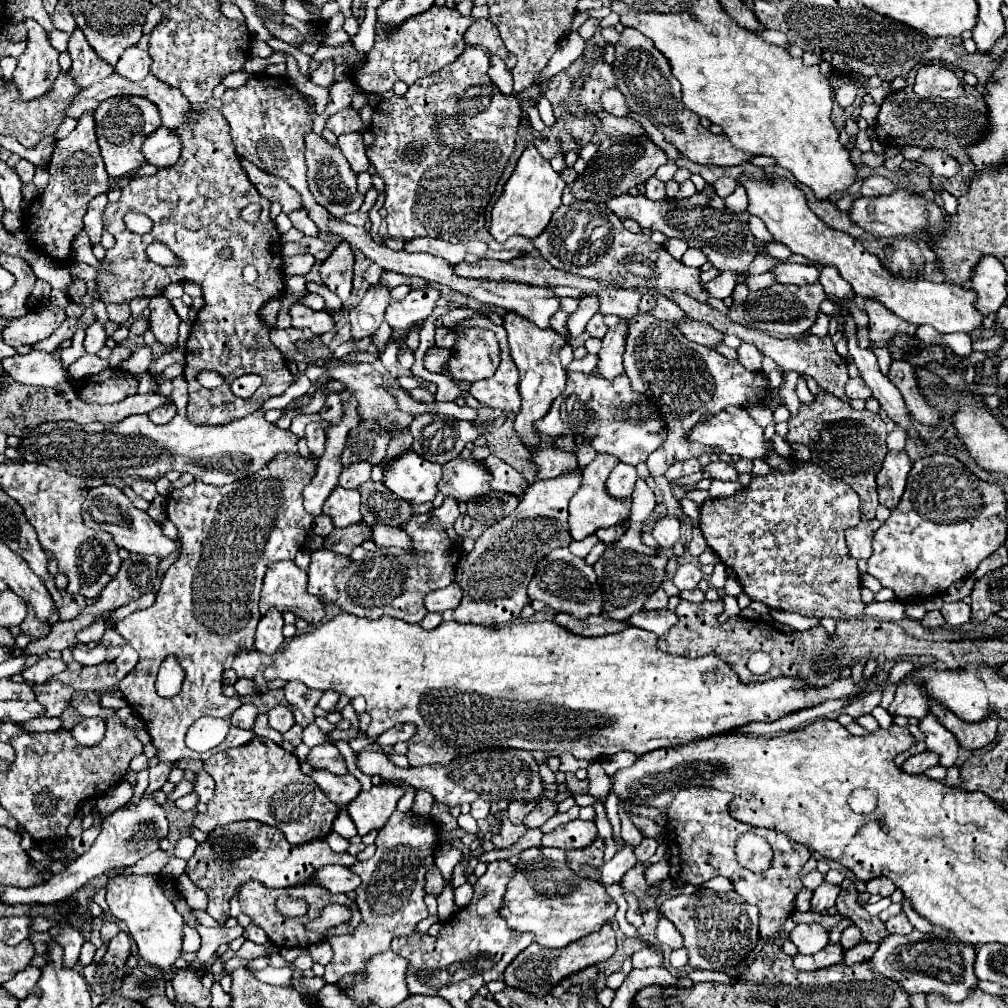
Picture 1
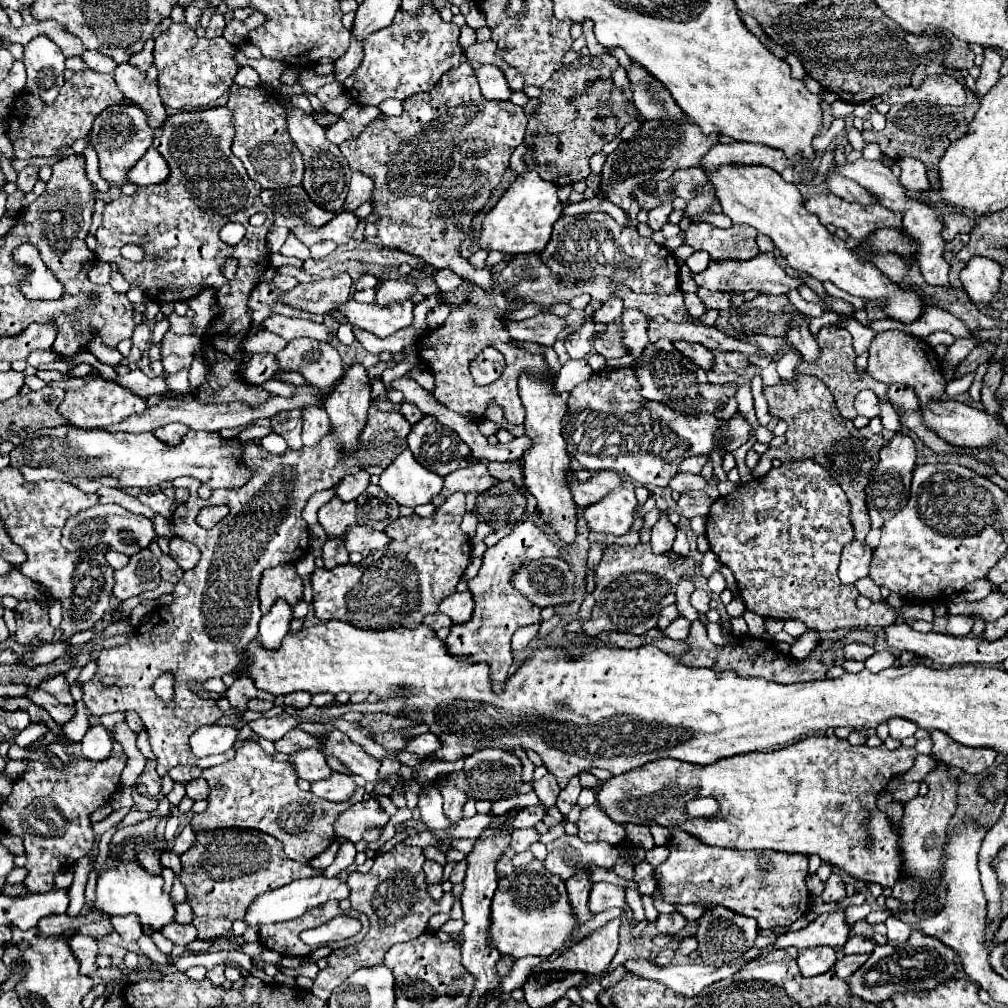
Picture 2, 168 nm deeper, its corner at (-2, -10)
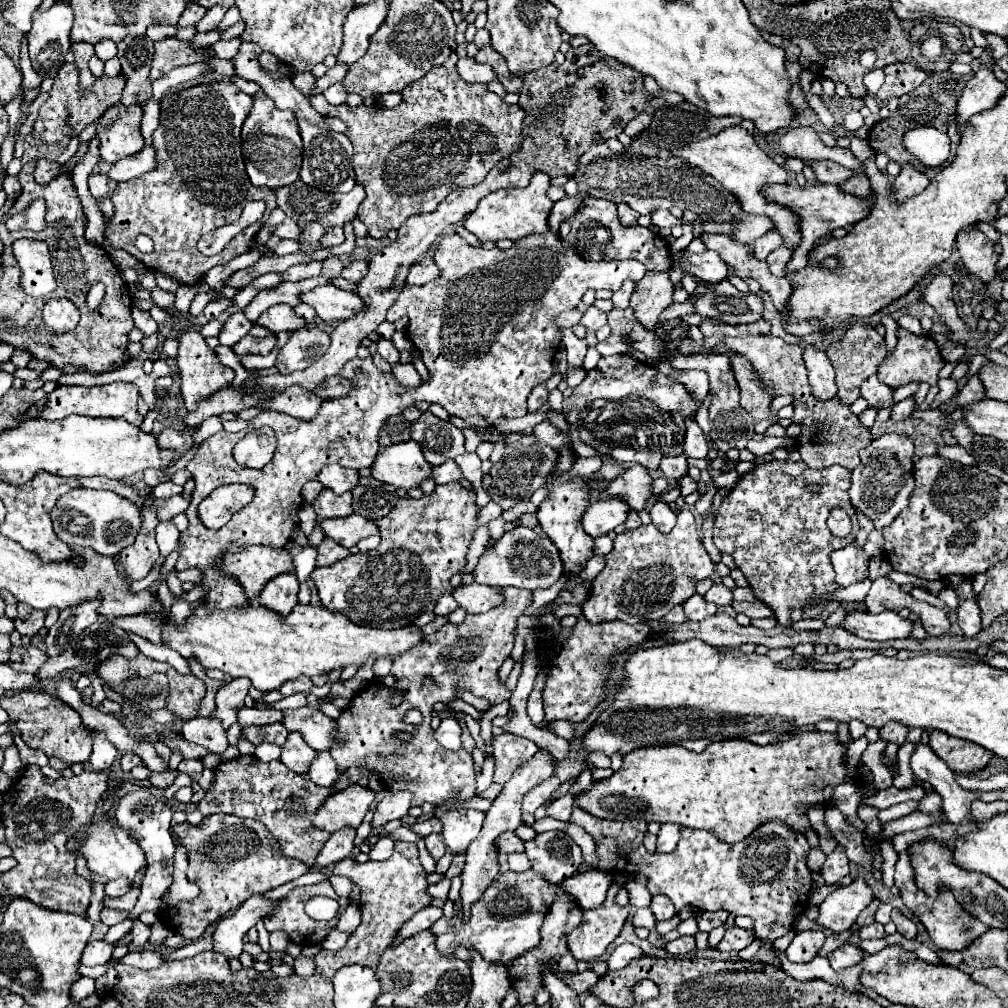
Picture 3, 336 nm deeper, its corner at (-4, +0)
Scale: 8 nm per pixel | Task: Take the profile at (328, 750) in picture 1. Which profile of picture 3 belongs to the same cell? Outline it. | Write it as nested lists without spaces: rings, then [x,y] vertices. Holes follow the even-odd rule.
[[[290,732],[286,744],[282,746],[280,760],[296,774],[306,774],[312,760],[316,758],[316,750],[312,750],[306,740],[298,732]]]

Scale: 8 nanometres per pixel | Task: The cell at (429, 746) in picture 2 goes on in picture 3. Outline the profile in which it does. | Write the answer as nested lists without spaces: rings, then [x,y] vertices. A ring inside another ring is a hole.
[[[442,718],[442,724],[440,728],[434,732],[434,738],[444,746],[444,748],[450,748],[450,750],[460,750],[462,748],[462,728],[458,724],[456,718]]]

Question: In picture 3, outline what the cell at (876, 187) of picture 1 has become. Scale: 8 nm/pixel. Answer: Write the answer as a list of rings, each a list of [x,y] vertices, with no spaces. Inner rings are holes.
[[[808,160],[804,164],[808,164],[814,170],[816,180],[822,182],[822,184],[838,186],[838,184],[846,182],[852,176],[852,170],[848,170],[848,168],[844,168],[844,166],[836,164],[836,162],[830,162],[830,160],[814,160],[814,162]]]

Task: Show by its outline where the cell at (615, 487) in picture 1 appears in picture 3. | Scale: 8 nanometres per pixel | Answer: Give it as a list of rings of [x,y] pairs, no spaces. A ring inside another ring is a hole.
[[[616,498],[606,502],[596,502],[586,510],[582,518],[582,526],[592,538],[598,538],[610,534],[618,524],[624,524],[626,516],[628,516],[626,502],[620,502]]]

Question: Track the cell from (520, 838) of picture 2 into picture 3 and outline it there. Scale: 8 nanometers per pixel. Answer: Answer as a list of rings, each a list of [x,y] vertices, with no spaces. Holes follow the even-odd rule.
[[[504,832],[496,838],[496,850],[500,854],[512,854],[512,852],[524,852],[522,840],[514,832]]]

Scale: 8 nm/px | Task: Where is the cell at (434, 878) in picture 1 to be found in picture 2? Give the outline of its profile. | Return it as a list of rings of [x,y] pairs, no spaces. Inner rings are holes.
[[[426,860],[424,862],[424,872],[426,872],[426,882],[428,884],[440,884],[442,882],[442,866],[438,862]]]

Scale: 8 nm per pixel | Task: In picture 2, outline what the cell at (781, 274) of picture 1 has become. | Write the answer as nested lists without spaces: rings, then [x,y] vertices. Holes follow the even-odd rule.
[[[758,254],[752,260],[744,260],[744,262],[734,262],[734,260],[720,260],[720,262],[710,262],[710,266],[696,274],[696,284],[704,286],[708,290],[724,290],[724,292],[734,292],[734,294],[742,294],[746,290],[756,290],[758,294],[766,294],[766,296],[778,296],[778,294],[788,294],[790,290],[796,290],[804,284],[804,280],[800,278],[792,278],[788,276],[772,258],[772,254]]]

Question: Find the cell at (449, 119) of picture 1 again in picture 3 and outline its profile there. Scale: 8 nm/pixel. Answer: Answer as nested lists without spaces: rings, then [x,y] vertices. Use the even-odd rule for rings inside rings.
[[[456,52],[442,64],[428,72],[428,76],[408,84],[402,90],[402,102],[396,108],[380,108],[380,106],[332,106],[326,102],[322,94],[312,96],[310,104],[322,116],[336,116],[346,122],[346,136],[354,146],[354,178],[356,184],[364,186],[366,198],[358,208],[358,218],[368,228],[368,236],[382,238],[388,230],[398,230],[400,224],[412,216],[422,212],[432,212],[438,204],[454,190],[464,186],[474,186],[486,178],[486,174],[494,168],[494,164],[512,152],[516,152],[522,144],[522,120],[524,110],[520,106],[506,104],[500,96],[490,92],[484,84],[468,84],[460,80],[456,72]]]

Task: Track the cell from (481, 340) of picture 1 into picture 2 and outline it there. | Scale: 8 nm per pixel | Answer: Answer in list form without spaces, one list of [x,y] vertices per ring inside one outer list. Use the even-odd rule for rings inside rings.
[[[492,346],[484,348],[470,362],[470,374],[474,378],[474,384],[478,384],[478,386],[484,386],[484,384],[490,384],[490,382],[498,380],[502,370],[504,370],[504,358]]]

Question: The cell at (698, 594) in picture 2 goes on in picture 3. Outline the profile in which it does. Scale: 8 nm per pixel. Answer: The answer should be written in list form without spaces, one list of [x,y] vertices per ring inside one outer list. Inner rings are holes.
[[[714,584],[706,596],[704,596],[708,602],[714,602],[716,606],[728,606],[732,604],[732,590],[726,588],[724,584]]]

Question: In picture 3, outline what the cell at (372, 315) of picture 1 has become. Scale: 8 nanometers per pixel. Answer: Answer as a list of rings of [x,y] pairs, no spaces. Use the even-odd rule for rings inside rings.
[[[308,482],[308,484],[304,484],[304,488],[302,488],[302,498],[304,498],[304,502],[306,502],[306,504],[312,504],[312,502],[318,498],[318,494],[320,494],[322,488],[324,488],[324,486],[318,484],[318,482]]]

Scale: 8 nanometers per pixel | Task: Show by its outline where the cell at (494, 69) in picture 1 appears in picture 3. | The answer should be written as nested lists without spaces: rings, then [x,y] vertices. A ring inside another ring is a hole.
[[[458,58],[456,62],[458,74],[466,82],[482,82],[488,84],[490,80],[496,80],[496,74],[486,64],[478,64],[474,58]]]

